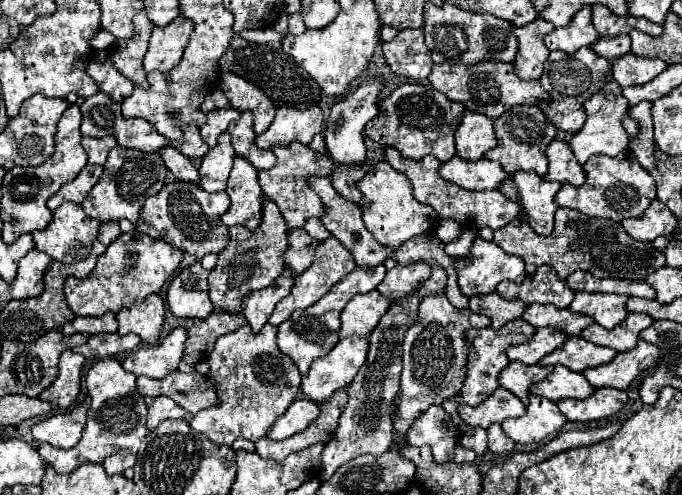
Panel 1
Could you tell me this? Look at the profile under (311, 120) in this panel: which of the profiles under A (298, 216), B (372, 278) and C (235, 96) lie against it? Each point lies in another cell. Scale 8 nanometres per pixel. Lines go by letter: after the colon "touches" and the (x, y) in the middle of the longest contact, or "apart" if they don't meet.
A: touches (289, 143)
B: apart
C: touches (270, 124)

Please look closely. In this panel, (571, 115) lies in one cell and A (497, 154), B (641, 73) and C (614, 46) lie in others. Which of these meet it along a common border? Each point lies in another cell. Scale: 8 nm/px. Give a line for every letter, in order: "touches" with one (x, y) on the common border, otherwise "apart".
A: touches (546, 117)
B: touches (610, 68)
C: touches (600, 55)

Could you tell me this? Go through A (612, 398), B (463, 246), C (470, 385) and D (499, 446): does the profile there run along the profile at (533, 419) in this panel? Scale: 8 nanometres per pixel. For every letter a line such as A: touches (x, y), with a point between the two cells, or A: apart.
A: touches (560, 411)
B: apart
C: apart
D: touches (506, 435)

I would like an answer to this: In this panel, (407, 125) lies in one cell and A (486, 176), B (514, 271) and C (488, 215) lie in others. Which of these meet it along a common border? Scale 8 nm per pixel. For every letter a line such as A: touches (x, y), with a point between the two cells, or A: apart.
A: touches (448, 160)
B: apart
C: touches (412, 159)

